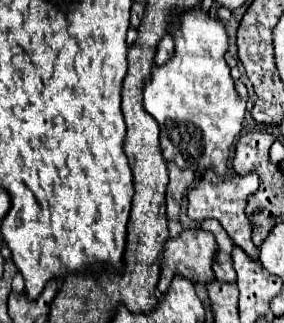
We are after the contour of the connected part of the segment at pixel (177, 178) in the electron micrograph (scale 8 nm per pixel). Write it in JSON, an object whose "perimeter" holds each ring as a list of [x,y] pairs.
{"perimeter":[[[168,163],[168,173],[170,173],[170,183],[168,183],[168,191],[166,191],[166,215],[170,221],[178,223],[180,221],[180,203],[182,203],[184,193],[194,183],[194,171],[180,171],[178,167],[172,167],[172,163]]]}

